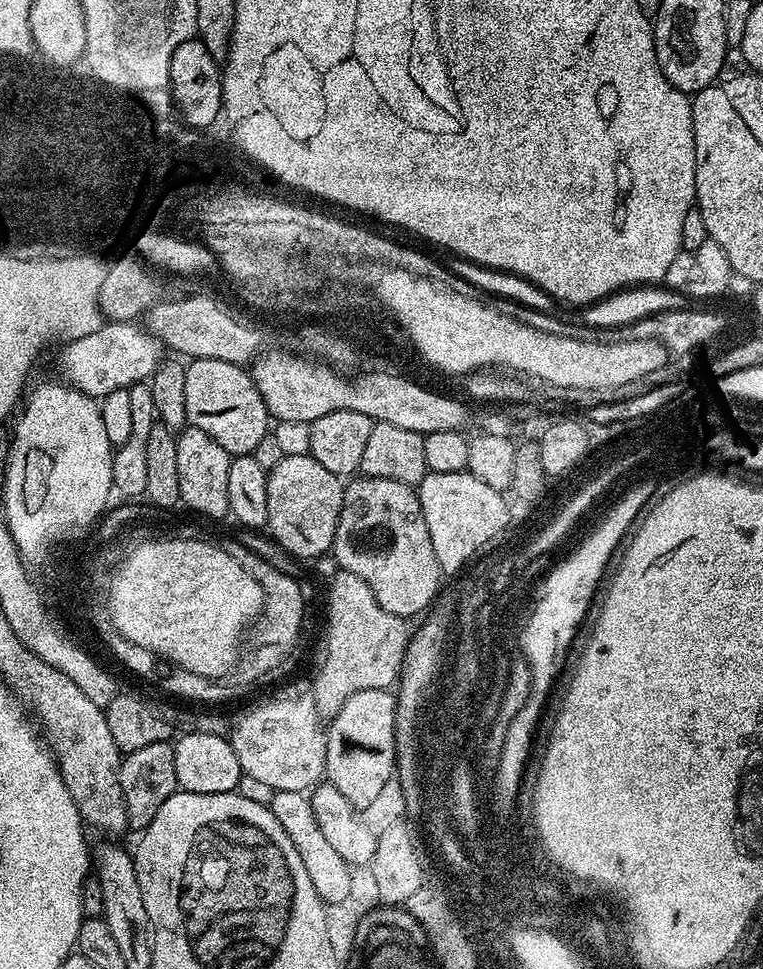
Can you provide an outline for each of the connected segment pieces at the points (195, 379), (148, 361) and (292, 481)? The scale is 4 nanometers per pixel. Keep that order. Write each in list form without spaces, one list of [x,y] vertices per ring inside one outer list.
[[[196,358],[187,365],[186,414],[191,427],[210,434],[231,457],[253,455],[258,442],[270,432],[268,407],[262,402],[251,375],[241,365],[221,360]]]
[[[108,322],[96,331],[89,331],[89,336],[70,341],[60,356],[60,372],[65,376],[61,377],[71,387],[93,398],[147,381],[161,363],[162,345],[151,332],[138,325],[136,322]]]
[[[288,455],[279,460],[277,466],[269,469],[267,480],[267,529],[279,546],[298,558],[315,560],[325,555],[332,546],[341,508],[344,505],[343,479],[322,466],[317,459],[306,455]]]

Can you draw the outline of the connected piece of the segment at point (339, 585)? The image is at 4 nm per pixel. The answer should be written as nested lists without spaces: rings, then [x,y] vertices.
[[[341,570],[331,577],[329,584],[332,585],[328,588],[328,617],[324,624],[322,620],[324,649],[310,683],[316,709],[331,718],[358,690],[391,689],[397,683],[410,628],[404,625],[407,624],[405,617],[390,614],[378,606],[370,586],[362,582],[358,574]]]

